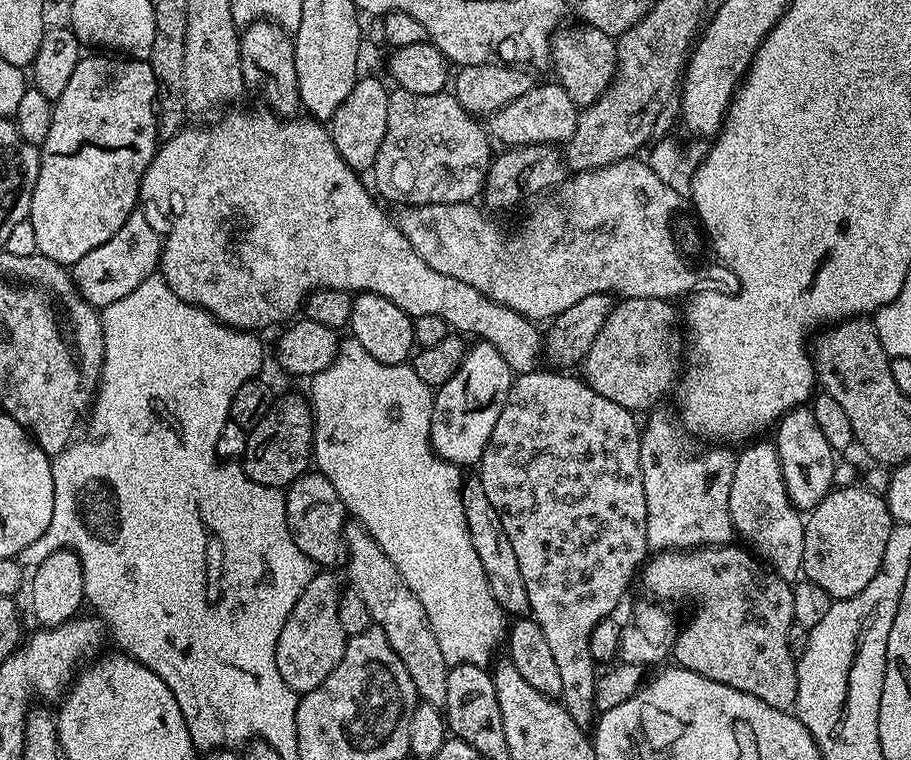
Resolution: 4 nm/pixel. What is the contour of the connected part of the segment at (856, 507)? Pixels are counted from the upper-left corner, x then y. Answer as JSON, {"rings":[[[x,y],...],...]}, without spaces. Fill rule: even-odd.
{"rings":[[[833,487],[818,506],[811,508],[803,521],[803,579],[826,590],[833,600],[854,598],[854,594],[859,594],[870,583],[870,578],[878,574],[894,523],[887,499],[881,493],[879,496],[860,487]]]}

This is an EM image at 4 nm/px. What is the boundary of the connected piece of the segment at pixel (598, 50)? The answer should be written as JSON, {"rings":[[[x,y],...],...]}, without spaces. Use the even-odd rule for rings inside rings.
{"rings":[[[572,23],[557,28],[550,45],[550,61],[556,67],[555,79],[570,99],[577,106],[587,106],[607,90],[615,77],[616,40],[588,24]]]}

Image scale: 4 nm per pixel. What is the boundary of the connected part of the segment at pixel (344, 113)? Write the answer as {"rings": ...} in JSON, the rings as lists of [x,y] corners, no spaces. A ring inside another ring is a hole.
{"rings":[[[372,76],[366,77],[365,80],[364,77],[357,79],[355,86],[350,90],[350,94],[346,94],[346,98],[338,105],[336,112],[332,115],[330,131],[334,146],[338,146],[338,154],[342,154],[346,166],[350,166],[358,174],[371,173],[374,162],[378,158],[378,150],[382,150],[382,138],[386,138],[389,95],[389,89],[384,89],[382,81],[375,80]]]}

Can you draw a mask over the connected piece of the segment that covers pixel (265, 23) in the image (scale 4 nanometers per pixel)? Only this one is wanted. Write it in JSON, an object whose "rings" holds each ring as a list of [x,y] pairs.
{"rings":[[[257,20],[247,25],[240,37],[240,61],[244,83],[249,89],[257,88],[264,95],[263,103],[281,118],[292,118],[301,111],[296,45],[293,37],[280,25],[270,20]]]}

